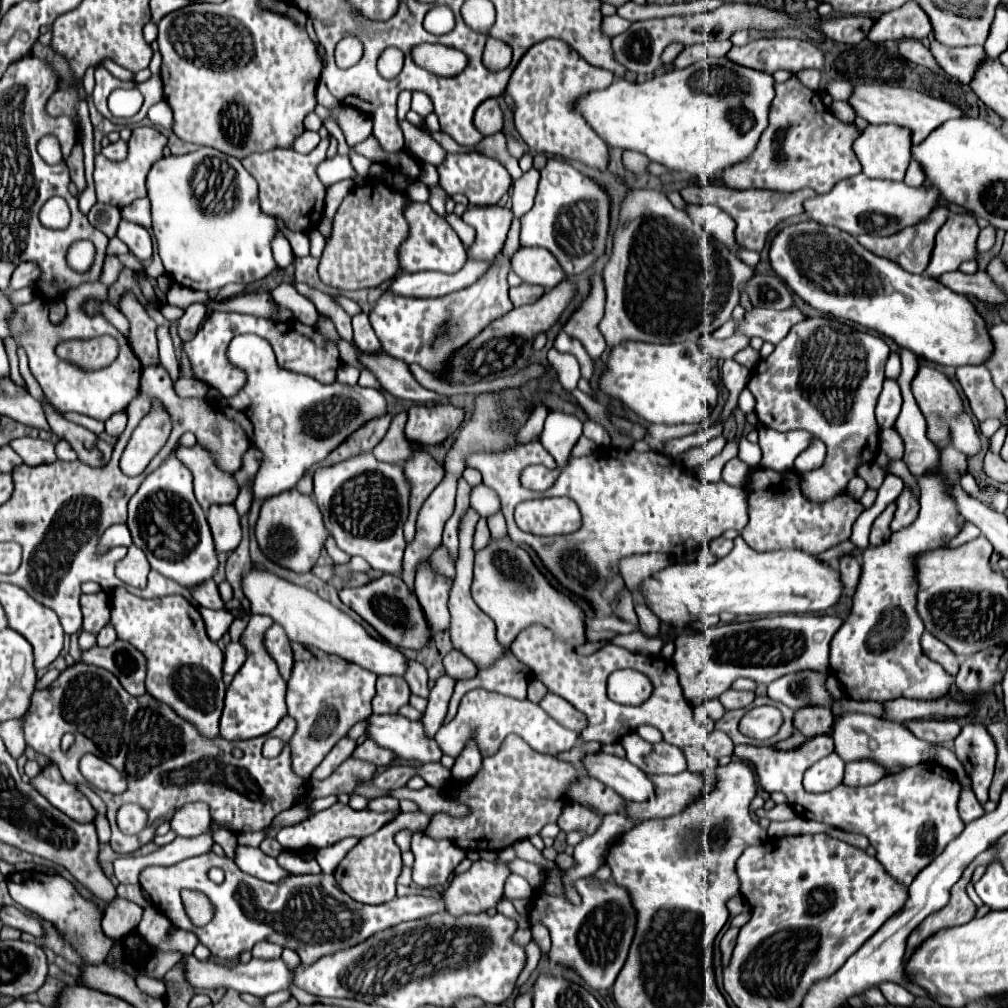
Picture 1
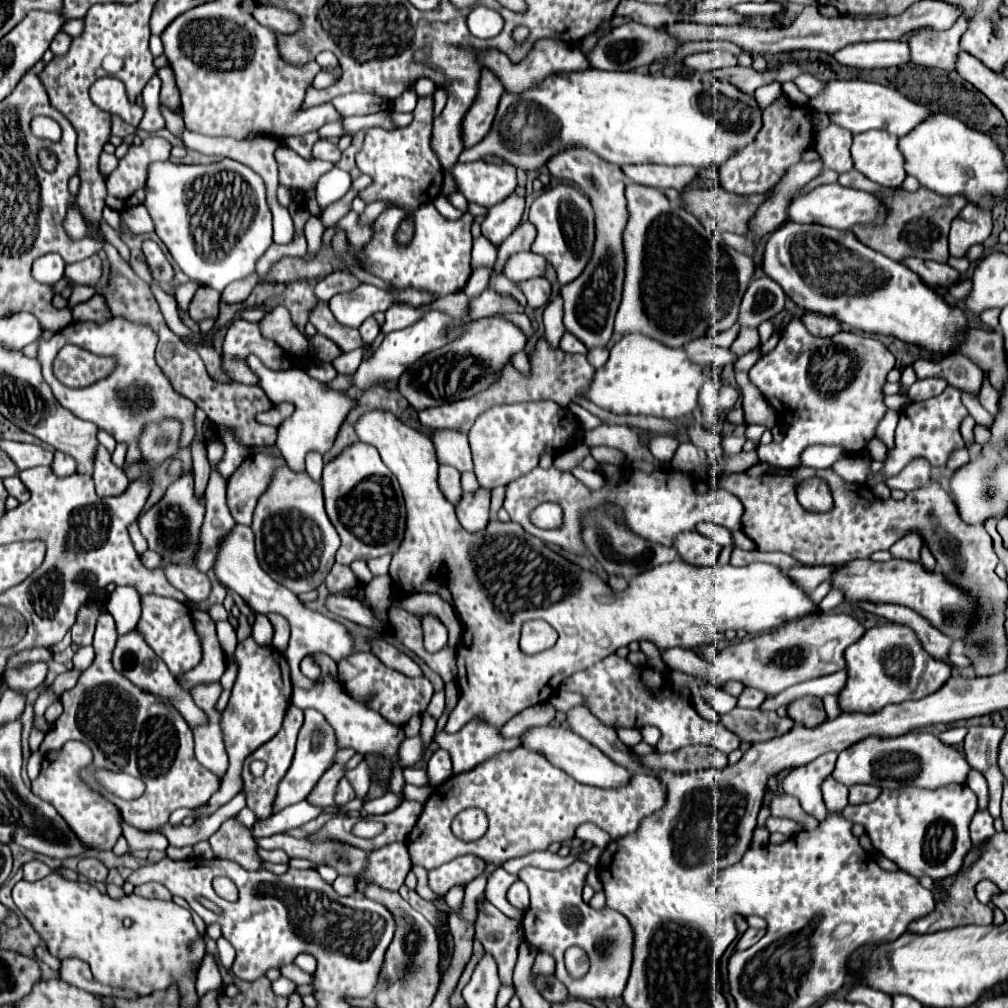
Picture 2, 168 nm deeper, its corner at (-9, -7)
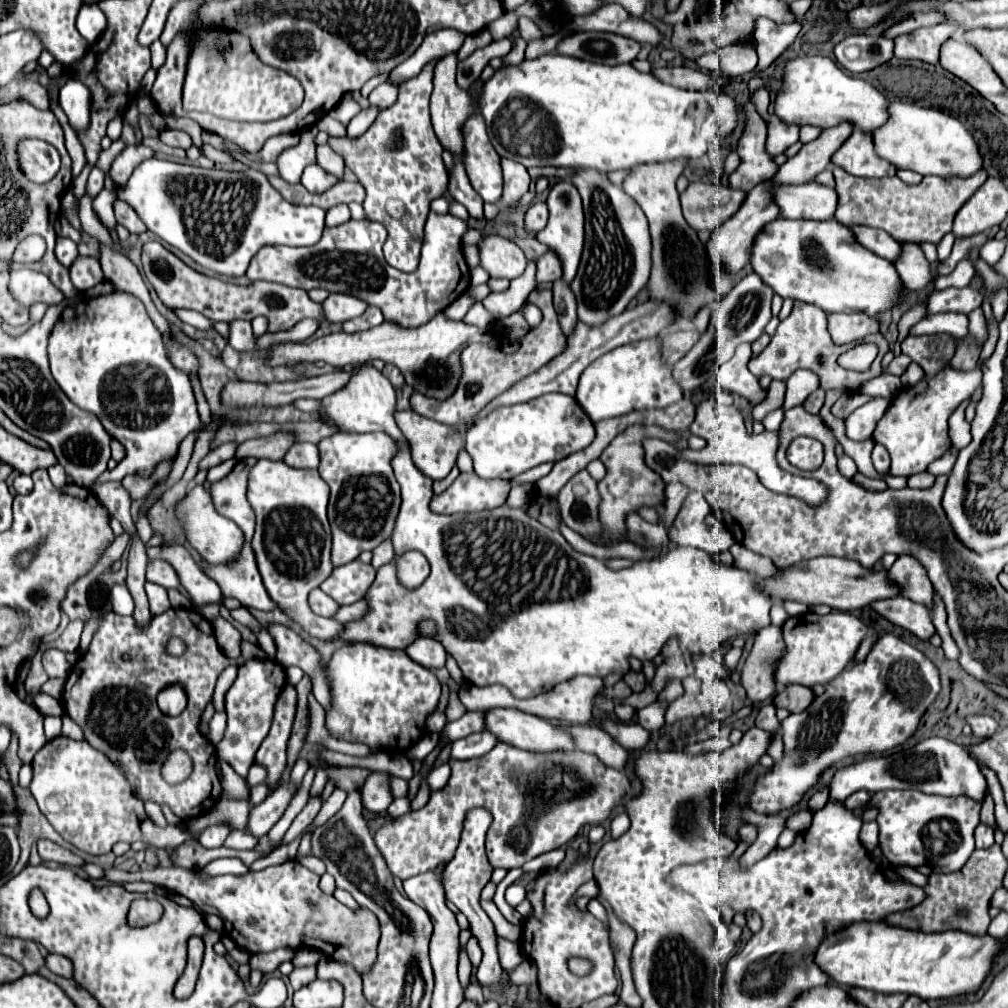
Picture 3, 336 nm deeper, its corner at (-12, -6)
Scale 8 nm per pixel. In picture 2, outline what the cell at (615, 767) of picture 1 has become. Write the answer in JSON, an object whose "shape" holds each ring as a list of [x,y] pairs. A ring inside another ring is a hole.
{"shape":[[[545,725],[545,727],[529,729],[523,737],[523,747],[545,755],[555,767],[563,769],[565,773],[569,773],[573,779],[577,779],[583,785],[593,785],[593,787],[603,787],[603,789],[619,789],[619,787],[625,787],[633,777],[631,771],[617,765],[607,755],[603,755],[597,747],[583,741],[579,735],[575,735],[573,731],[569,731],[565,727]]]}

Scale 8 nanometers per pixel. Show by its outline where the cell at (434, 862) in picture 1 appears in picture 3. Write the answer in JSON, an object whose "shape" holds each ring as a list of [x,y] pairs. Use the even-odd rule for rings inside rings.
{"shape":[[[476,808],[466,816],[462,840],[458,844],[458,850],[456,850],[454,858],[448,862],[448,866],[444,870],[442,882],[444,882],[444,888],[446,888],[446,898],[452,904],[456,904],[460,908],[460,912],[470,920],[472,934],[478,938],[480,948],[484,952],[484,958],[482,958],[482,962],[478,966],[478,974],[476,974],[478,982],[486,984],[486,986],[492,986],[492,992],[496,994],[500,984],[502,984],[502,966],[500,966],[500,960],[498,960],[498,954],[496,954],[496,932],[494,932],[492,920],[480,908],[480,890],[486,886],[486,882],[490,880],[492,870],[494,870],[490,866],[488,858],[486,858],[486,852],[484,852],[484,836],[486,836],[486,830],[488,830],[490,822],[492,822],[492,816],[484,808]]]}

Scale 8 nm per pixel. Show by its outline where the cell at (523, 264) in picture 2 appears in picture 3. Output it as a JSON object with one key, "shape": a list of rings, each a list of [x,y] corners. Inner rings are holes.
{"shape":[[[484,236],[478,242],[480,268],[484,268],[490,278],[516,278],[526,268],[524,252],[508,238],[502,236]]]}

